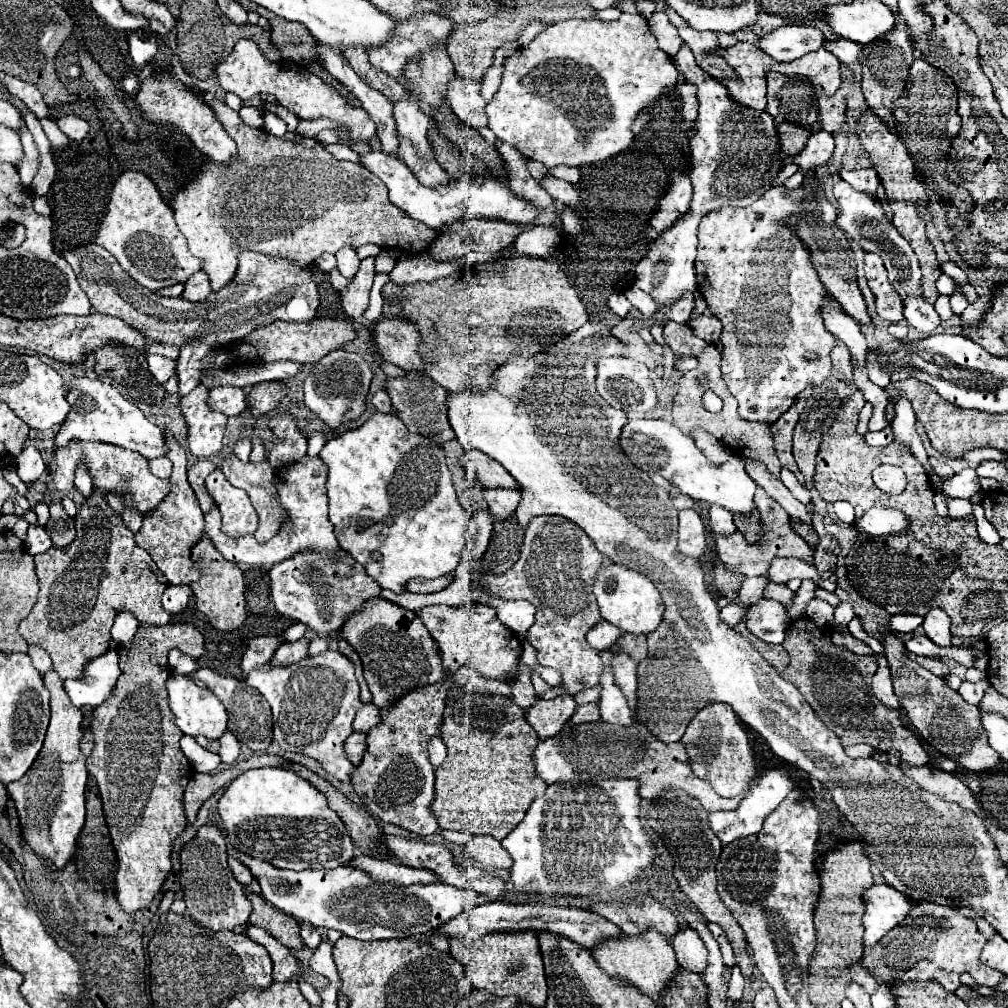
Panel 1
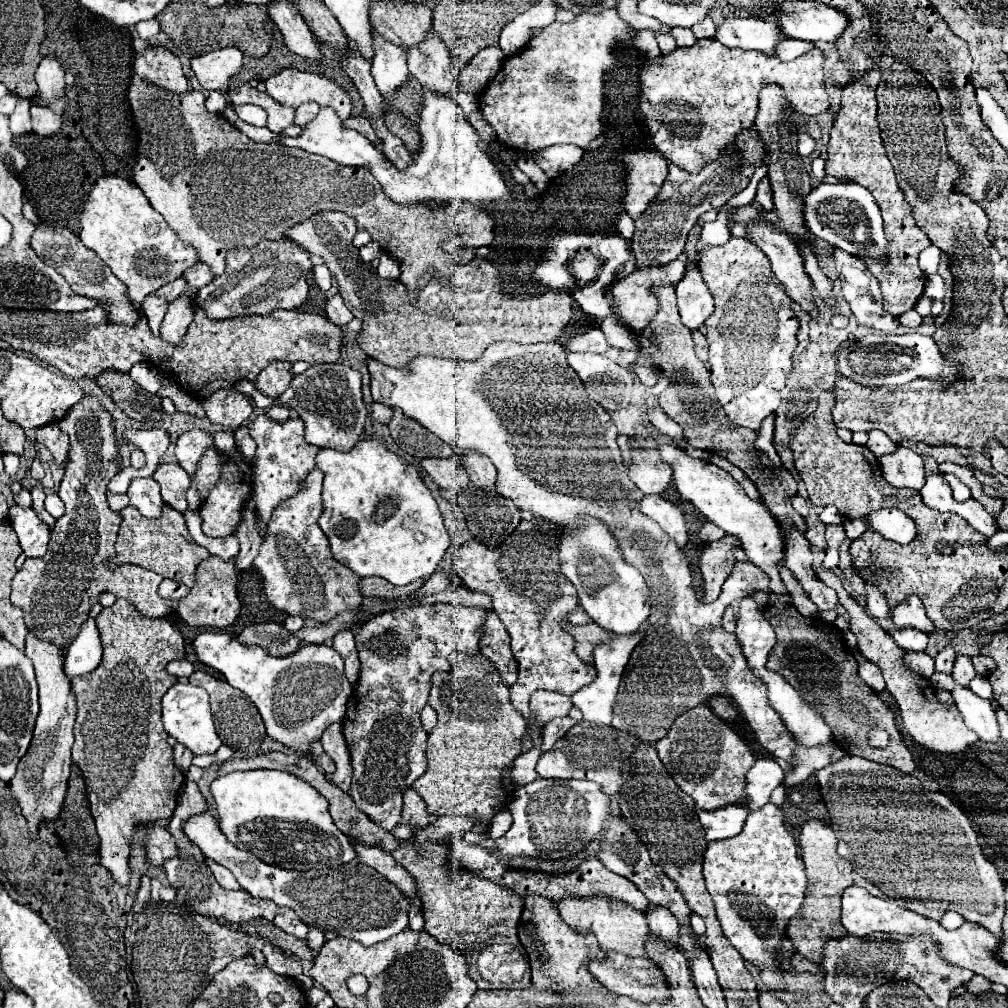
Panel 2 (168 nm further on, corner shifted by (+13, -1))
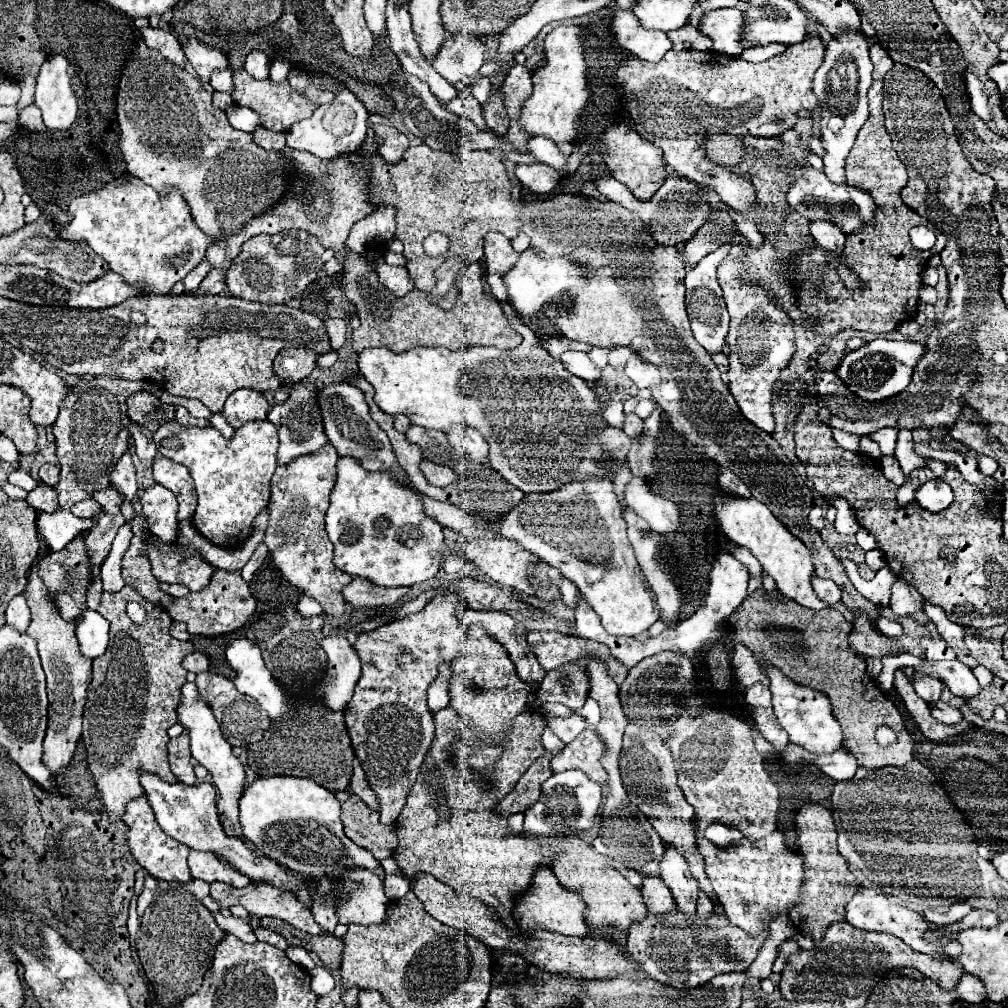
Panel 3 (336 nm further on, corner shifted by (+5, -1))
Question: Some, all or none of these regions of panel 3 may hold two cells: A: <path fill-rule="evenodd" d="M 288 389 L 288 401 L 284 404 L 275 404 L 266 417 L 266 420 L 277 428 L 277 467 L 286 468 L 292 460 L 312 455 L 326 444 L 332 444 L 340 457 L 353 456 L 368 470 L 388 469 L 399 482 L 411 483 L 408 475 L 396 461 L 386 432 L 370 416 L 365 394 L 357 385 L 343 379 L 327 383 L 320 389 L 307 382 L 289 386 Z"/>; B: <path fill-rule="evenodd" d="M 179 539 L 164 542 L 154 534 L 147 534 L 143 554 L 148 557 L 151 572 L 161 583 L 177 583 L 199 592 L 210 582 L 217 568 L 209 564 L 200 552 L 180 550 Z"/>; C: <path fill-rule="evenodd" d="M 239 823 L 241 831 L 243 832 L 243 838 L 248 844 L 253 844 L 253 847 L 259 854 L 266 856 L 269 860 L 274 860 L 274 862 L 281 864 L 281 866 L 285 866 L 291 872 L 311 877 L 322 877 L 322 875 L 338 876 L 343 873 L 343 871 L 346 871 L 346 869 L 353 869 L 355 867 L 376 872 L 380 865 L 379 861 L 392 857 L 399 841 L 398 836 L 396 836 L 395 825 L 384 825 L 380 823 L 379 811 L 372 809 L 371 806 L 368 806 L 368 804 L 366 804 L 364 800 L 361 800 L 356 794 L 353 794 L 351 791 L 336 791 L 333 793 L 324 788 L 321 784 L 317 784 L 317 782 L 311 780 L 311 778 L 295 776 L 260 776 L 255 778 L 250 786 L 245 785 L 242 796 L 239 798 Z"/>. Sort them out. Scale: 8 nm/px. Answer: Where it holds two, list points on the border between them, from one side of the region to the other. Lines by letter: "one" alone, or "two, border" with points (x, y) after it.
A: two, border (319, 389), (315, 396), (316, 405), (321, 416), (324, 435), (329, 443)
B: one
C: two, border (334, 793), (340, 804), (343, 832), (356, 844), (365, 848), (378, 861)

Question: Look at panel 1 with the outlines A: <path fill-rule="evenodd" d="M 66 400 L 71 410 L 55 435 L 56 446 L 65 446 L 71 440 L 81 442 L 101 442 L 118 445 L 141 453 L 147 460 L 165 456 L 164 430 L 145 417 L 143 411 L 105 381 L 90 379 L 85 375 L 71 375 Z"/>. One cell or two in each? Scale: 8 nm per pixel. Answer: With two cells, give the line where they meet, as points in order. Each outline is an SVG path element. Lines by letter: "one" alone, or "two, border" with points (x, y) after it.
A: one

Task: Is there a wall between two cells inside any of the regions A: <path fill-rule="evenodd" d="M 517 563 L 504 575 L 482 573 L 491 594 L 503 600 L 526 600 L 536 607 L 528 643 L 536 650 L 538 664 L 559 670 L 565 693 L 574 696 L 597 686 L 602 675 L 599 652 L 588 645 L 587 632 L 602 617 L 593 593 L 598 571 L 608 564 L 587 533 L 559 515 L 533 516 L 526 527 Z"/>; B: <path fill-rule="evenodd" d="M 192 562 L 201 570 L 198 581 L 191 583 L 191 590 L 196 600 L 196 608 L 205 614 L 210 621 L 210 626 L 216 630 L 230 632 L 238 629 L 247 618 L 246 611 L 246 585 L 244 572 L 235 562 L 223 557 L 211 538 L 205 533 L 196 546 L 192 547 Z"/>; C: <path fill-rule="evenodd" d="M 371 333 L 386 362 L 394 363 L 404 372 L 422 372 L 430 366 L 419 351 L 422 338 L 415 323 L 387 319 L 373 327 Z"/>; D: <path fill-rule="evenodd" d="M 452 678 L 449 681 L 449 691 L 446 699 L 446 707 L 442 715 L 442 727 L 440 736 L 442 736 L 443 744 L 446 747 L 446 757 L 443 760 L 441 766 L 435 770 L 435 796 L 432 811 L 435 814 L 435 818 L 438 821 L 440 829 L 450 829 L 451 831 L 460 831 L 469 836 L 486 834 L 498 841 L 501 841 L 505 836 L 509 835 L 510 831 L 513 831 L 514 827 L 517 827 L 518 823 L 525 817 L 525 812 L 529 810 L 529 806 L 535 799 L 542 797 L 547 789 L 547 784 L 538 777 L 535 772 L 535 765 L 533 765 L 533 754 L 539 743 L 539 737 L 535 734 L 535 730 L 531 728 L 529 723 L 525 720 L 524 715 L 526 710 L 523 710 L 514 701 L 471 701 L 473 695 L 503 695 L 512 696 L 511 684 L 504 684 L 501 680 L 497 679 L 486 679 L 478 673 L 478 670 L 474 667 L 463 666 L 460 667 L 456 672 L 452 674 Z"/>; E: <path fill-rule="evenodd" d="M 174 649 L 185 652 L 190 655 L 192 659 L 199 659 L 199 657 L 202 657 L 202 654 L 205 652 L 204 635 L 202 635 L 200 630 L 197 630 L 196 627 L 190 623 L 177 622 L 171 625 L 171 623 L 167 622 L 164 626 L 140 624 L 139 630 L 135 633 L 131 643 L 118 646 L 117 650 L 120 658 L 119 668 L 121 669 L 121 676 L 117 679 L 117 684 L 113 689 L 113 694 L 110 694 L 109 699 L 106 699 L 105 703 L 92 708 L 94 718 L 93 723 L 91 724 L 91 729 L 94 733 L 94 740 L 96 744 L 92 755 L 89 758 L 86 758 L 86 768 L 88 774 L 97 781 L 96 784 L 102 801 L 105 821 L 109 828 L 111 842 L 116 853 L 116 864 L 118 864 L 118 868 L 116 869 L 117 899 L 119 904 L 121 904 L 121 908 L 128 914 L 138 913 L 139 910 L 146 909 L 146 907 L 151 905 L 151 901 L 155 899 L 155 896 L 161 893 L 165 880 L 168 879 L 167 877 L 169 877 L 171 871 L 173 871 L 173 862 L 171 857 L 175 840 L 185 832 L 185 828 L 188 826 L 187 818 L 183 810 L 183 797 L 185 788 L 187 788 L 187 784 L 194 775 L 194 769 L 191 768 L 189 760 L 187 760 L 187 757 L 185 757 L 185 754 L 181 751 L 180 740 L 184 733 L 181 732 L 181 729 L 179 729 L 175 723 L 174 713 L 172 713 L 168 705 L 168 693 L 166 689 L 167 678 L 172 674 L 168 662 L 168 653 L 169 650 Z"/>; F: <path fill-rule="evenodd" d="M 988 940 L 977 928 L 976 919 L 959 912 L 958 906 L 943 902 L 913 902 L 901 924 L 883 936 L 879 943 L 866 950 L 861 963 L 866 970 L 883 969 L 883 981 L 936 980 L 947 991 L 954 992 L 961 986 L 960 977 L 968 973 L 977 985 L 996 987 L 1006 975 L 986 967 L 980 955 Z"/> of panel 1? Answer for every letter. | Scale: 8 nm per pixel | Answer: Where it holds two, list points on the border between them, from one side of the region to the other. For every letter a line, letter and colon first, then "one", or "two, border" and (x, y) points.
A: one
B: one
C: one
D: one
E: one
F: one

